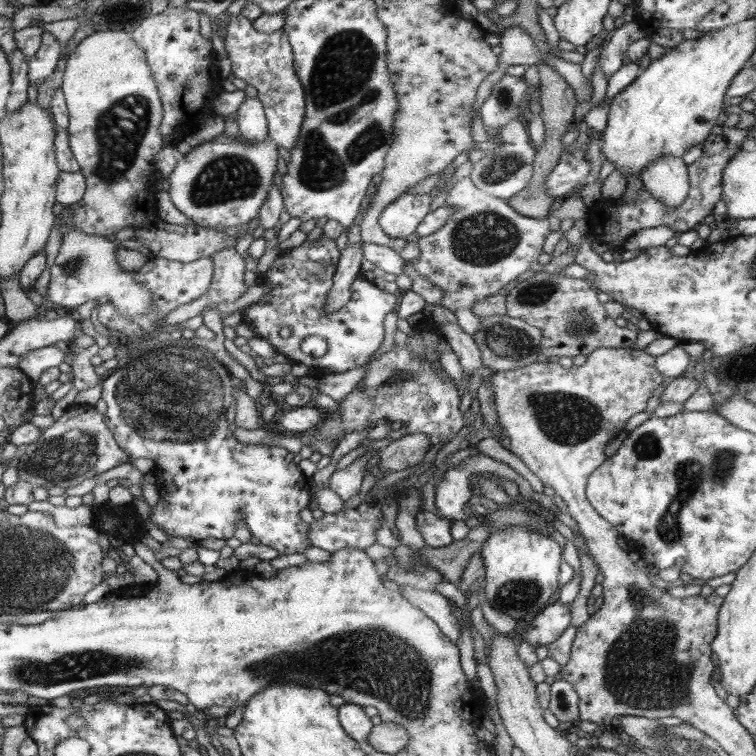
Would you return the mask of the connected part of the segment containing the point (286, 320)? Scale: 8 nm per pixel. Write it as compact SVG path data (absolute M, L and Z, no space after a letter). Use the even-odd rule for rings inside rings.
M324 234L316 240L306 239L302 244L283 251L261 277L260 284L268 284L268 288L272 286L272 289L245 308L241 321L252 324L258 337L268 340L277 353L292 358L294 363L318 368L318 375L338 374L367 364L382 348L385 316L398 304L394 293L382 292L374 281L368 281L358 273L350 285L350 301L336 311L328 311L327 297L339 256L336 240L328 239ZM284 326L291 329L287 338L278 333ZM308 336L319 336L328 343L328 350L320 360L300 350L300 343Z

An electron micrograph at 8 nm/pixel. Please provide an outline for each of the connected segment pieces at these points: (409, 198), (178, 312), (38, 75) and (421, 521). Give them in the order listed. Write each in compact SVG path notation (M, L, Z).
M402 194L380 213L379 224L394 238L407 238L416 232L420 222L430 212L432 199L428 194Z
M230 245L211 256L215 264L214 280L210 289L196 301L188 302L188 305L178 306L168 316L162 318L162 324L180 324L204 312L210 302L230 302L240 298L248 289L244 282L246 271L245 255L240 255L234 245Z
M43 30L40 49L30 58L28 73L28 78L37 88L46 77L55 72L61 52L61 44L57 38Z
M420 510L415 515L417 530L422 534L427 547L444 547L454 542L451 536L451 525L448 519L433 514L432 512Z

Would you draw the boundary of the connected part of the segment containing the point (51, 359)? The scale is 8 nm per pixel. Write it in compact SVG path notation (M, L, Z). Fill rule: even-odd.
M53 345L45 346L20 355L18 368L28 377L38 381L42 372L52 367L58 367L64 360L65 353L61 349Z

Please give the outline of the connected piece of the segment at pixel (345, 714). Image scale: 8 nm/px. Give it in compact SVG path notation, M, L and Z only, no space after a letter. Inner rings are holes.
M346 703L342 704L338 710L339 721L344 730L361 744L365 752L371 752L373 748L368 744L368 734L370 734L374 724L370 721L370 717L364 713L364 707Z

